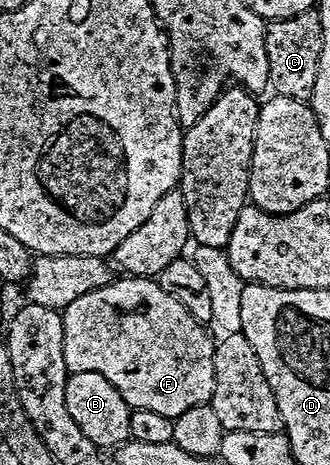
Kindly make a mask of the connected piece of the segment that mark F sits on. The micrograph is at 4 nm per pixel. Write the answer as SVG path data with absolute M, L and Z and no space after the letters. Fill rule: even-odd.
M114 278L112 283L103 285L103 289L95 289L91 293L83 293L83 297L75 297L75 301L71 301L71 305L64 307L61 320L63 321L65 367L71 373L74 371L103 373L103 377L107 377L107 381L111 381L111 385L115 385L115 389L119 389L119 393L125 398L130 408L152 409L155 413L163 413L163 417L172 420L179 417L179 413L187 413L187 409L191 409L195 405L209 403L212 400L213 390L215 389L215 369L213 368L214 336L209 336L205 332L208 331L206 324L199 322L195 317L191 317L191 313L187 313L187 309L183 309L183 305L179 305L179 301L175 301L175 297L171 297L171 293L163 293L163 289L157 284L156 278Z

